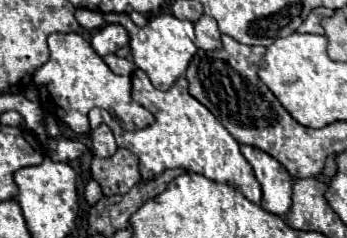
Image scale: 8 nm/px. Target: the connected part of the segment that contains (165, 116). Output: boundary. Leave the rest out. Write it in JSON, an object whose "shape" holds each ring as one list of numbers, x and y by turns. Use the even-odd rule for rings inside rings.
{"shape":[[135,69,133,75,133,99,141,103,155,115,155,123,139,129,139,131,125,131,117,119,113,119,105,109,91,109,89,111,89,127,97,129,101,123,109,125,115,133,117,145,129,149,139,157,139,173,141,179,155,179,167,169,187,169,193,173,201,173,207,179,221,181,227,185,235,185,251,203,261,201,261,185,253,173,249,161,241,155,239,143,233,135,219,123,219,119,189,93,189,83,185,77,177,79,171,89,159,91,151,85,145,71]]}

